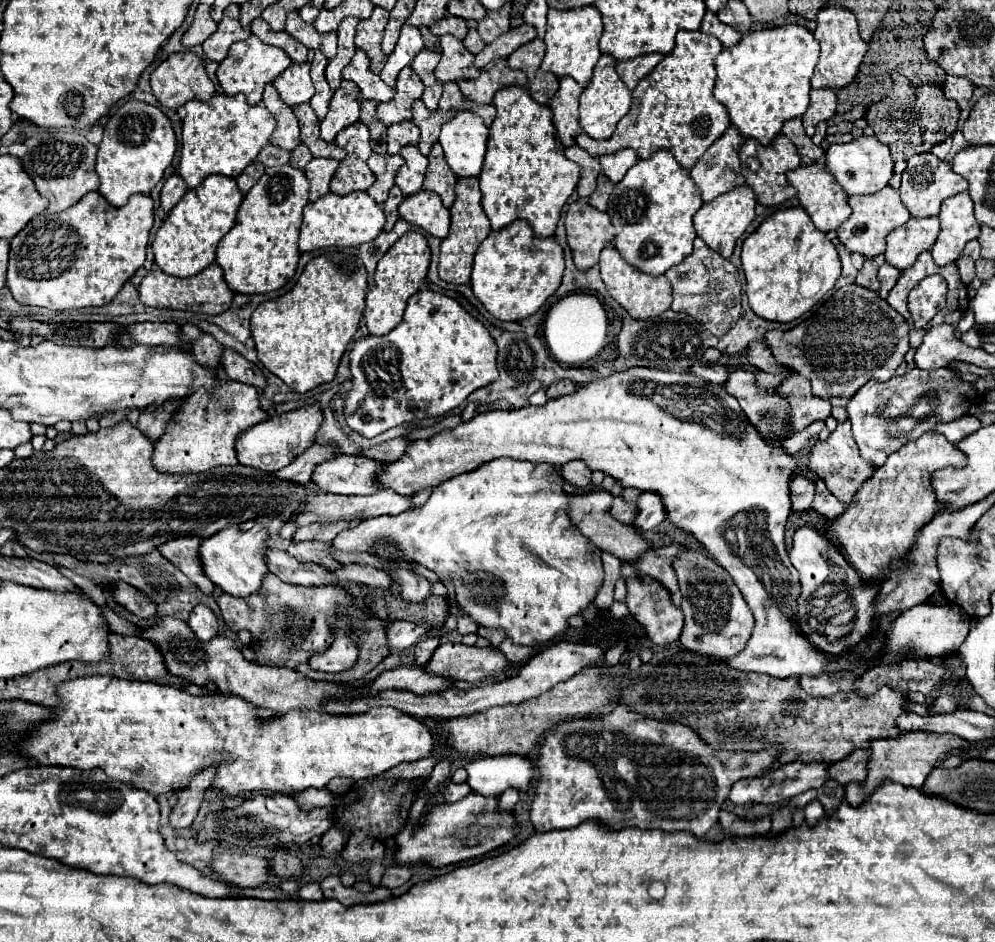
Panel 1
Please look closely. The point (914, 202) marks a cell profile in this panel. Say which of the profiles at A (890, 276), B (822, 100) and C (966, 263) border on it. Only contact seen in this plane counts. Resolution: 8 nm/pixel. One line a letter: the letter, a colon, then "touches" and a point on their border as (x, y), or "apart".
A: apart
B: apart
C: apart

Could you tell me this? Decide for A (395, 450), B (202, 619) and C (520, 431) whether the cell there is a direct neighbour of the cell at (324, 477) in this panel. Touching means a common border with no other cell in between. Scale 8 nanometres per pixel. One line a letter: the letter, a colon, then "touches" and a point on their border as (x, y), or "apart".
A: touches (371, 458)
B: apart
C: touches (376, 478)

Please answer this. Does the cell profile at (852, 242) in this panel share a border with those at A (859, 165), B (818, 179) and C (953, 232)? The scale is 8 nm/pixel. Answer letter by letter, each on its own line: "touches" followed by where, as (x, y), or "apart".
A: touches (869, 193)
B: touches (848, 216)
C: apart

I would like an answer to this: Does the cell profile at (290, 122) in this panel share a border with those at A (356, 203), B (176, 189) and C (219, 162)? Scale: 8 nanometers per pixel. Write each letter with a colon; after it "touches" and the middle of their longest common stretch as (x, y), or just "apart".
A: apart
B: apart
C: touches (274, 119)

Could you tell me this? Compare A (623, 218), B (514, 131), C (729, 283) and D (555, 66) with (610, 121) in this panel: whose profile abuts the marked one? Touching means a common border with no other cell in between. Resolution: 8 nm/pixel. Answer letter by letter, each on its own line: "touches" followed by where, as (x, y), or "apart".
A: apart
B: apart
C: apart
D: touches (593, 69)

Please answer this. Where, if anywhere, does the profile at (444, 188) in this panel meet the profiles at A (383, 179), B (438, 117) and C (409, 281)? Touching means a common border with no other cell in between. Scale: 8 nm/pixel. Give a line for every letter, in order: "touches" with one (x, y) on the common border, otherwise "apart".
A: apart
B: touches (431, 147)
C: apart

